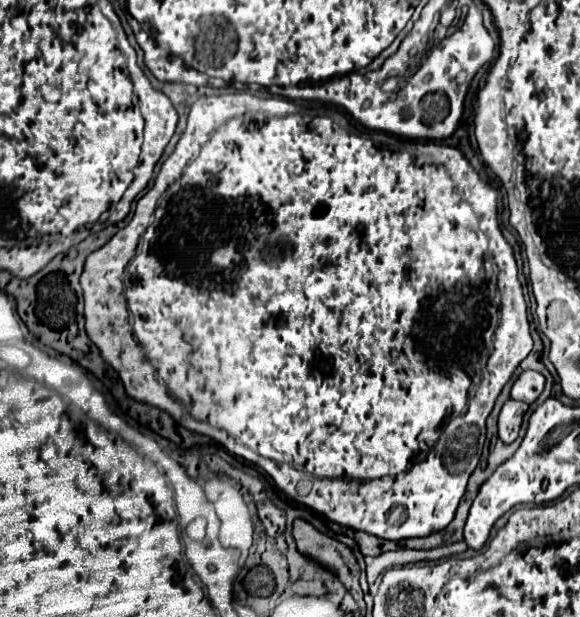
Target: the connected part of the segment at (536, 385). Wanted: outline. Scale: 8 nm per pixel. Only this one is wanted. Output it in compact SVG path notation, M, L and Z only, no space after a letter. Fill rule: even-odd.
M525 370L515 380L515 384L511 388L511 398L531 404L531 402L535 402L539 398L539 394L543 392L543 386L545 386L545 376L541 372Z

